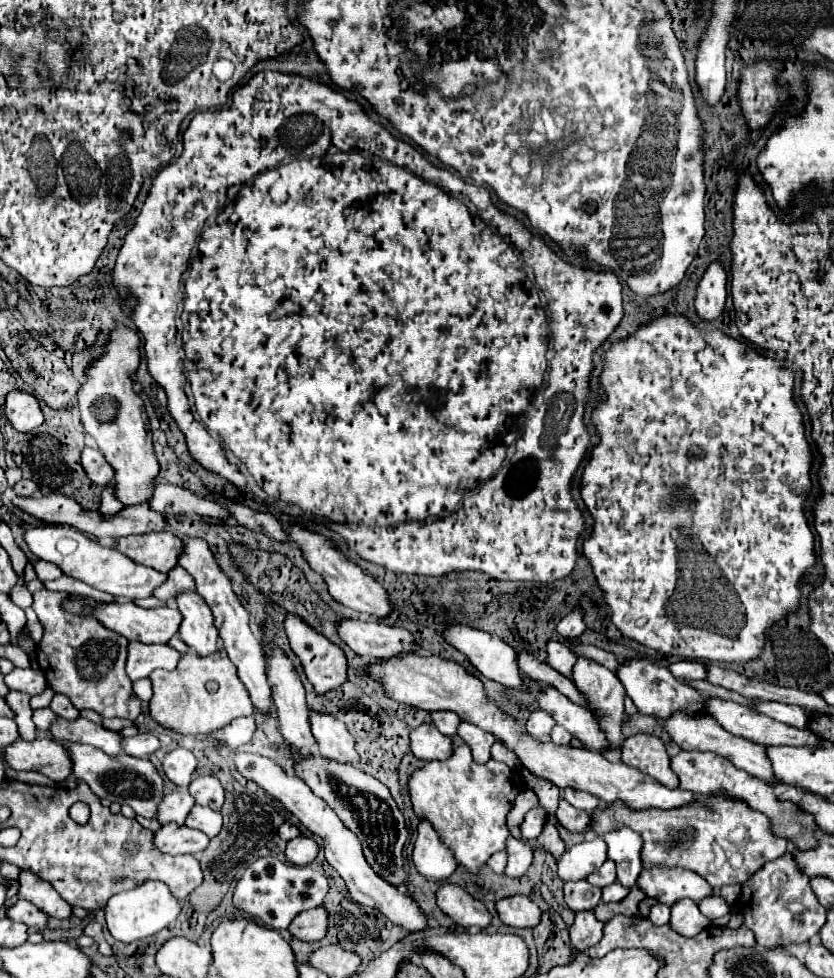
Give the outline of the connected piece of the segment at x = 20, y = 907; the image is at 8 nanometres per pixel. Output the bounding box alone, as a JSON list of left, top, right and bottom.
[7,900,49,928]

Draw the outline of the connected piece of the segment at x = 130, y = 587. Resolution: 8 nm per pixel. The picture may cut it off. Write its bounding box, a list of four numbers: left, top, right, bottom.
[25,524,167,598]

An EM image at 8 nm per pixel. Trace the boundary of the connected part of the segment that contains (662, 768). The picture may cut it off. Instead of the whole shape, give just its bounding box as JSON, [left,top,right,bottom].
[621,734,679,788]

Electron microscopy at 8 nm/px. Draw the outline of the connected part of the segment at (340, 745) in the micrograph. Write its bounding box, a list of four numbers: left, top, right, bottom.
[309,710,359,766]

